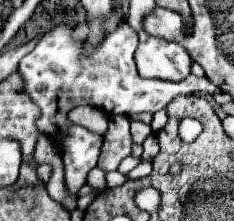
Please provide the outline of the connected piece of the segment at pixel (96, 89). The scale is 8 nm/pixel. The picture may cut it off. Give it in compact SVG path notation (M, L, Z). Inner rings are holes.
M125 21L115 31L105 33L99 45L91 47L85 41L73 37L73 25L61 23L49 29L39 45L21 59L17 73L23 79L23 89L31 101L41 109L41 117L35 121L37 129L61 143L61 157L65 163L65 187L67 193L77 197L77 191L87 183L87 173L97 165L101 155L101 137L89 129L69 121L69 111L77 105L93 105L109 115L135 115L157 113L177 97L187 93L213 95L217 87L207 77L189 75L179 83L161 79L143 79L135 71L133 53L137 49L139 35Z

